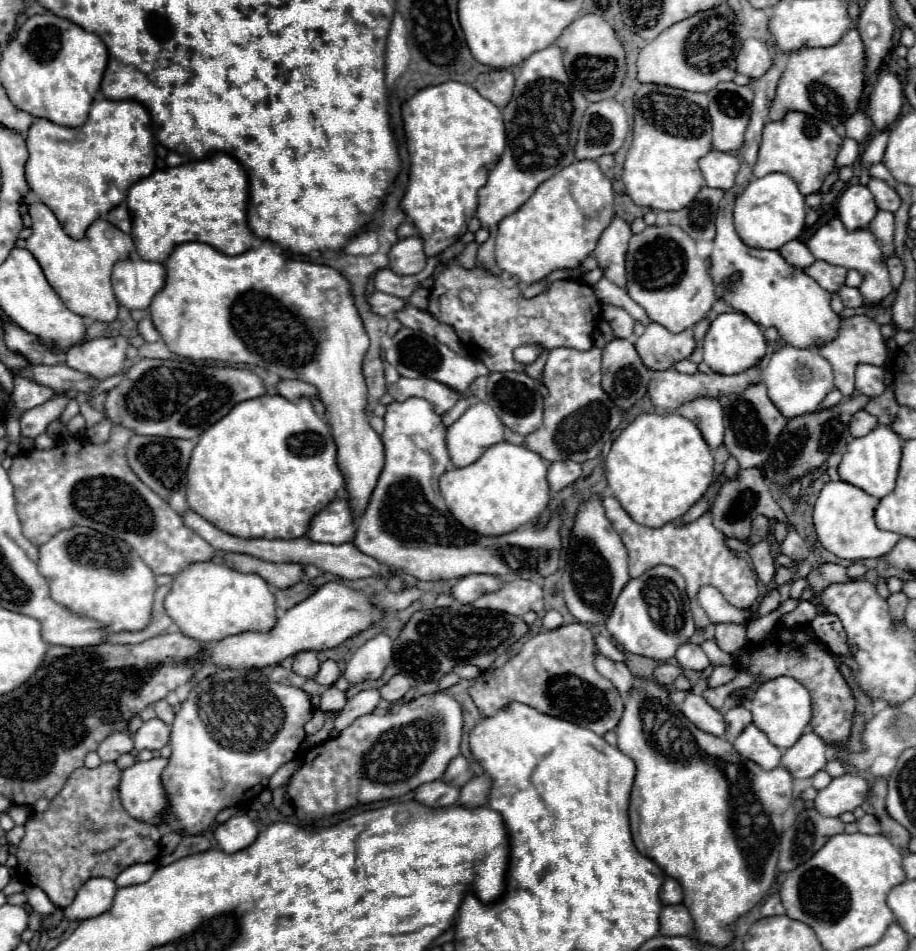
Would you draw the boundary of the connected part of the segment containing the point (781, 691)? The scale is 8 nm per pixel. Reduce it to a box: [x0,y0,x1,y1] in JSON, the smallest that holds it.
[749,677,811,747]

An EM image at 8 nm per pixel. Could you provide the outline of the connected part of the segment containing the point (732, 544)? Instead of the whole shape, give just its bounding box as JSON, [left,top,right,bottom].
[726,538,775,585]

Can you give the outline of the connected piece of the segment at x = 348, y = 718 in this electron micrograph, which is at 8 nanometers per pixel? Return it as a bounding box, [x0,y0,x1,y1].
[335,689,381,729]

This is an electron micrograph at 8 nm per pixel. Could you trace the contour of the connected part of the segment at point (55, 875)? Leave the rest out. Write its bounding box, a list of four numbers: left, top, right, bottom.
[15,763,161,909]

